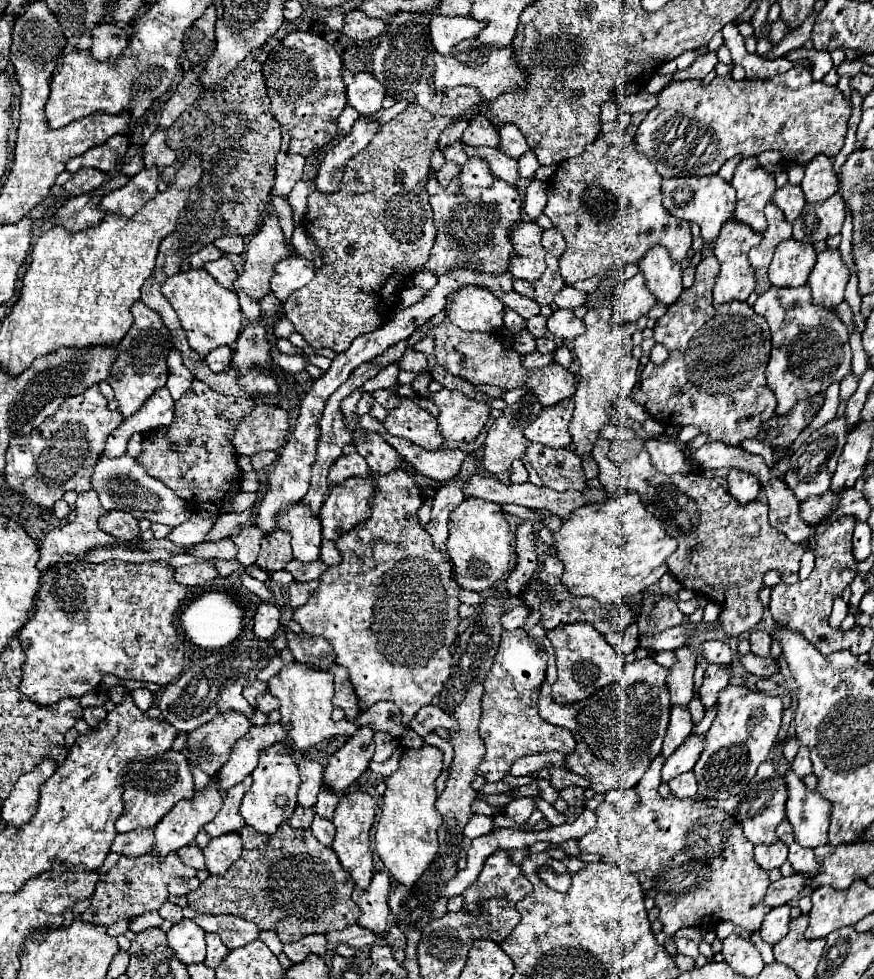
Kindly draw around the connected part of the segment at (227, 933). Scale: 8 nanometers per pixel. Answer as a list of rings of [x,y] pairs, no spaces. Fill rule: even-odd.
[[[189,906],[182,908],[185,918],[193,920],[206,932],[214,932],[222,938],[222,942],[232,950],[238,946],[246,946],[258,938],[260,928],[254,922],[248,922],[240,916],[210,916],[196,914]]]

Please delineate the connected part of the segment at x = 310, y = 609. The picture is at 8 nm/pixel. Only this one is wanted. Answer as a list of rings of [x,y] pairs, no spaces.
[[[400,468],[388,474],[374,474],[374,478],[376,490],[370,500],[370,520],[360,522],[338,538],[336,546],[342,554],[342,562],[326,570],[320,578],[318,592],[312,594],[304,606],[296,608],[292,618],[300,624],[304,634],[322,636],[330,642],[336,654],[334,662],[348,668],[360,710],[370,708],[378,700],[390,700],[402,710],[402,724],[410,726],[416,712],[442,692],[450,676],[450,646],[458,638],[460,624],[460,586],[452,576],[452,564],[444,560],[442,552],[434,548],[430,534],[418,524],[416,512],[424,500],[414,480]]]

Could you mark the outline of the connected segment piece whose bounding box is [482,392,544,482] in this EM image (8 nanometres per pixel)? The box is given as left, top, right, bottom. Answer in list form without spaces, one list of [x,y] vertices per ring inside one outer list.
[[[528,392],[520,402],[516,402],[514,406],[508,406],[504,410],[504,414],[500,418],[496,418],[494,424],[490,426],[486,442],[484,442],[484,450],[482,450],[482,462],[484,462],[484,468],[490,474],[494,474],[498,480],[508,482],[508,478],[512,474],[512,462],[524,458],[526,448],[530,446],[530,440],[524,436],[524,426],[528,426],[534,418],[538,418],[540,412],[542,412],[542,408],[544,406],[538,404],[536,394]]]

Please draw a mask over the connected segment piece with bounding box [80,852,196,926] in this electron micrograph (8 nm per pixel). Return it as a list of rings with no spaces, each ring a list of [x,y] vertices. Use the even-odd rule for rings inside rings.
[[[152,852],[142,854],[138,858],[120,856],[118,864],[106,872],[106,878],[98,882],[92,898],[90,908],[80,916],[84,922],[104,924],[110,926],[120,916],[122,920],[132,920],[144,912],[156,912],[164,902],[168,902],[168,882],[176,876],[196,876],[194,868],[182,866],[176,854],[168,854],[166,860],[158,860]]]

